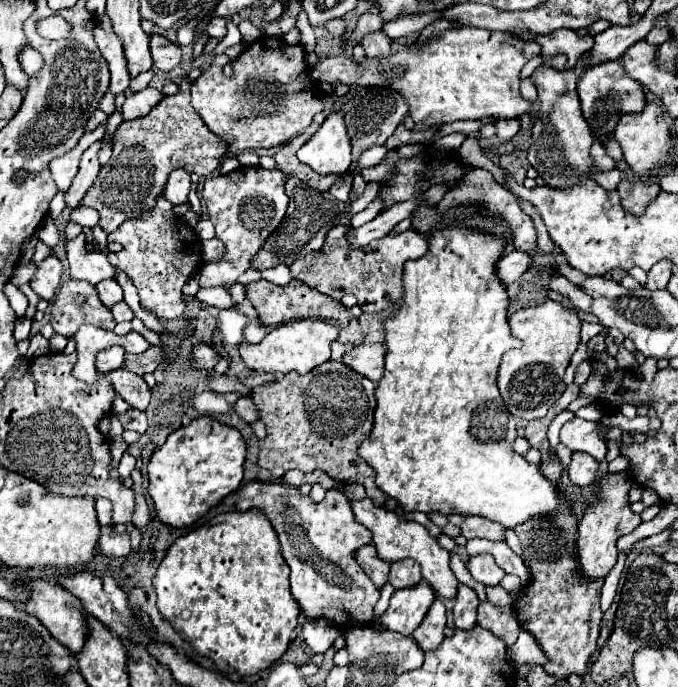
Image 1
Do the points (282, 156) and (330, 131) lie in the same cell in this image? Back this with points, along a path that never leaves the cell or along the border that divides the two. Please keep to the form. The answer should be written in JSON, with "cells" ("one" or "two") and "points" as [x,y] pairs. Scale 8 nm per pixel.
{"cells":"two","points":[[306,138],[305,143],[296,153],[297,158],[320,175],[340,175]]}

